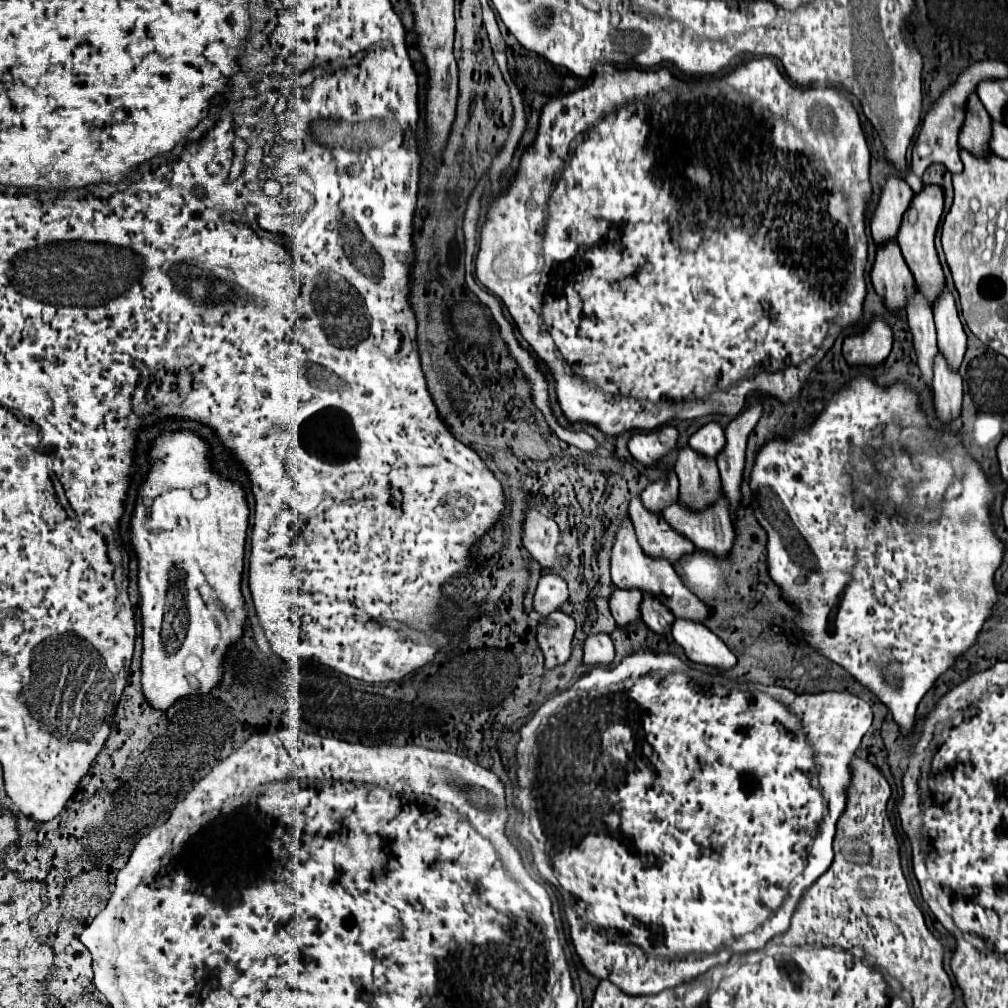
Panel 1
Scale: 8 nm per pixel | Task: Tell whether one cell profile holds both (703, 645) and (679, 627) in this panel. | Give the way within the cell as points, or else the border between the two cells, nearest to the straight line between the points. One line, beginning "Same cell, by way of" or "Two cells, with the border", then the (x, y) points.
Same cell, by way of (692, 633)

